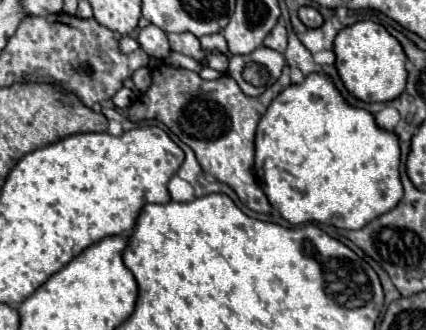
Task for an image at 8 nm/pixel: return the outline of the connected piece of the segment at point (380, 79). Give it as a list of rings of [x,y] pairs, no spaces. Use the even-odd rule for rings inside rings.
[[[372,20],[356,22],[338,32],[334,40],[336,68],[348,92],[364,102],[390,102],[406,88],[406,54],[402,44],[382,26]]]

